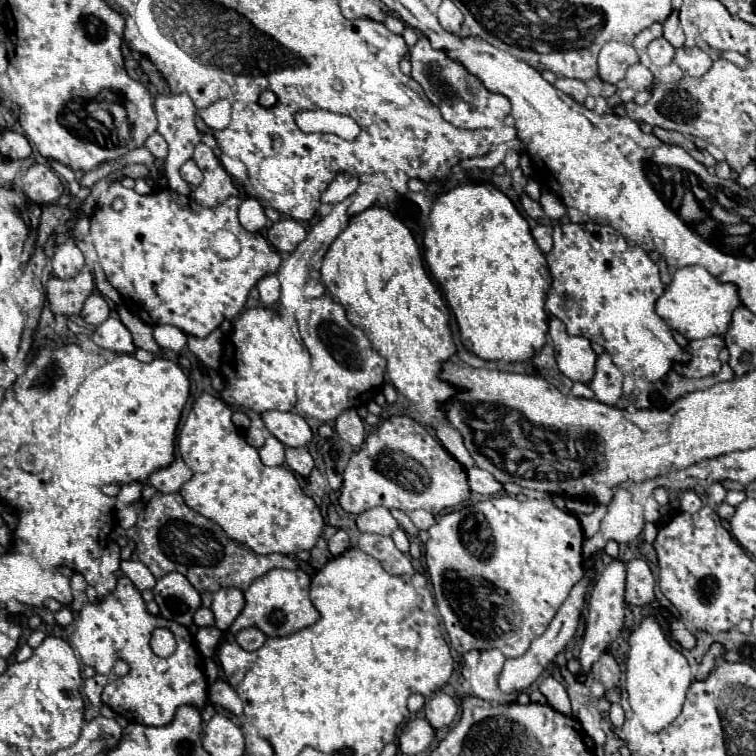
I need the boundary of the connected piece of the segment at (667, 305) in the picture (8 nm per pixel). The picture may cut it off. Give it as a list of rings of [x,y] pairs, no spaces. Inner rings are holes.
[[[701,265],[681,267],[673,273],[671,283],[655,303],[655,313],[671,327],[683,333],[687,339],[701,339],[709,335],[725,335],[731,311],[739,305],[739,297],[733,285],[723,285]]]

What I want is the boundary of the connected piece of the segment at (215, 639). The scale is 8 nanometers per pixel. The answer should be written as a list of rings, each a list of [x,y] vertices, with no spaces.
[[[214,626],[202,627],[198,628],[194,639],[195,643],[197,643],[197,649],[199,649],[206,658],[210,658],[214,655],[223,636],[225,637],[226,633],[219,631],[219,629]]]

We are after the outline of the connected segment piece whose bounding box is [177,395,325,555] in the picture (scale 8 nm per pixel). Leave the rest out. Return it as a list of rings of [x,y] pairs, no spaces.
[[[203,395],[193,411],[187,415],[179,431],[179,453],[181,459],[193,469],[193,477],[179,489],[185,503],[197,513],[209,517],[233,539],[245,539],[245,545],[258,555],[281,553],[295,555],[301,549],[311,549],[325,525],[315,503],[303,495],[295,473],[289,467],[265,467],[259,461],[257,449],[247,445],[243,435],[231,423],[231,409],[213,395]]]

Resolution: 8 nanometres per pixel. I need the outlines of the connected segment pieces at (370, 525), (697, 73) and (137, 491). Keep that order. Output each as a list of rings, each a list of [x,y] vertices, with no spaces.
[[[373,507],[365,513],[361,513],[355,521],[359,531],[367,531],[367,533],[377,533],[377,535],[391,535],[399,523],[393,519],[393,515],[389,513],[389,509],[385,507]]]
[[[681,47],[677,49],[675,63],[691,77],[701,77],[711,67],[711,57],[701,47]]]
[[[131,481],[131,483],[125,483],[121,487],[121,493],[119,493],[119,499],[121,501],[127,501],[127,503],[133,503],[141,497],[141,491],[143,491],[143,483],[141,481]]]

